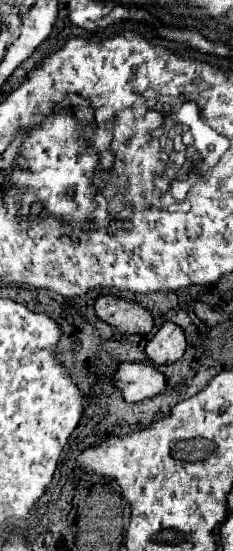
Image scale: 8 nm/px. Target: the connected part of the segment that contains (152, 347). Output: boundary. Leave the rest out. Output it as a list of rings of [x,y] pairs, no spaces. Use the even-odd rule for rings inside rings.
[[[164,322],[162,328],[146,342],[146,356],[154,366],[174,364],[186,350],[186,338],[178,324]]]

